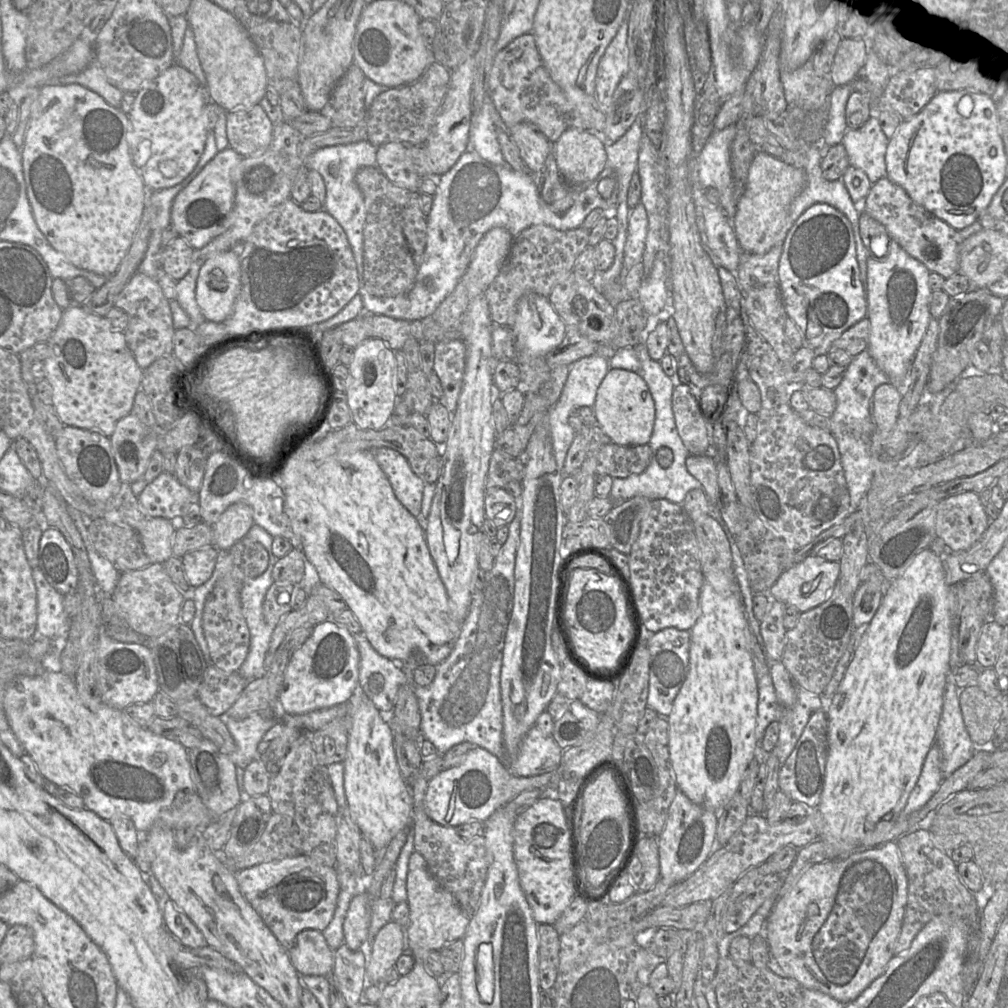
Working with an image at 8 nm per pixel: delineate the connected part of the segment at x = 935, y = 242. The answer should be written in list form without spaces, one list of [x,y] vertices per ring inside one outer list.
[[[885,176],[871,185],[864,204],[864,211],[886,228],[889,237],[896,241],[910,256],[923,263],[930,272],[935,272],[944,279],[958,273],[959,252],[963,242],[959,231],[913,201],[901,186]]]

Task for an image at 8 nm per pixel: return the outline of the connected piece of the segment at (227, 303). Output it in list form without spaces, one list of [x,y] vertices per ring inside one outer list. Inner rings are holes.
[[[237,250],[222,251],[206,260],[196,281],[196,301],[206,320],[224,322],[230,316],[240,283]]]

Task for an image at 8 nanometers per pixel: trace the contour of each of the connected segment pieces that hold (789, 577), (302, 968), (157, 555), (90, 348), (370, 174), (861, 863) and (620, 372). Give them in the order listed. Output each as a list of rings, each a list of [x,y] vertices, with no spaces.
[[[808,555],[778,577],[769,589],[769,595],[772,599],[782,601],[787,606],[795,606],[803,613],[827,600],[838,581],[839,574],[839,562],[827,561],[818,555]]]
[[[315,929],[302,930],[289,948],[290,960],[300,976],[327,976],[332,973],[334,951]]]
[[[147,517],[140,522],[140,526],[135,529],[140,537],[141,544],[145,554],[152,563],[163,563],[173,555],[172,542],[177,527],[184,527],[179,525],[179,518],[168,520],[162,517]]]
[[[72,303],[67,309],[63,310],[62,318],[56,330],[48,340],[49,350],[48,357],[45,359],[45,378],[52,387],[52,405],[54,406],[60,420],[65,426],[74,426],[86,430],[101,433],[111,437],[117,423],[132,412],[133,403],[137,392],[141,388],[143,371],[137,364],[132,352],[130,351],[123,332],[113,328],[112,324],[106,317],[91,313],[82,304]]]
[[[377,165],[360,168],[355,175],[355,182],[363,195],[366,208],[363,230],[363,284],[368,292],[376,297],[387,298],[404,294],[416,280],[426,245],[427,222],[419,207],[420,193],[393,184]]]
[[[889,841],[864,850],[856,850],[840,858],[814,864],[807,869],[795,886],[788,893],[778,898],[774,904],[766,920],[763,936],[771,955],[782,970],[783,976],[793,978],[803,989],[817,990],[840,1002],[848,1003],[855,1000],[876,978],[884,973],[888,962],[894,956],[893,949],[901,930],[907,903],[907,894],[907,874],[896,841]]]
[[[609,369],[597,390],[592,410],[594,423],[599,425],[614,443],[621,446],[637,446],[649,443],[654,426],[655,406],[649,388],[640,374],[624,369]]]

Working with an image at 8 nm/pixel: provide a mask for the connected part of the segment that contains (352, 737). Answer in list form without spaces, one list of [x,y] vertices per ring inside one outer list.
[[[357,686],[349,698],[347,716],[351,720],[348,735],[346,756],[343,761],[343,785],[346,797],[346,806],[358,826],[362,836],[373,845],[374,850],[385,851],[390,841],[402,830],[411,827],[413,797],[411,787],[406,788],[405,781],[398,769],[398,763],[393,748],[392,731],[388,723],[382,720],[379,710],[371,700]]]

